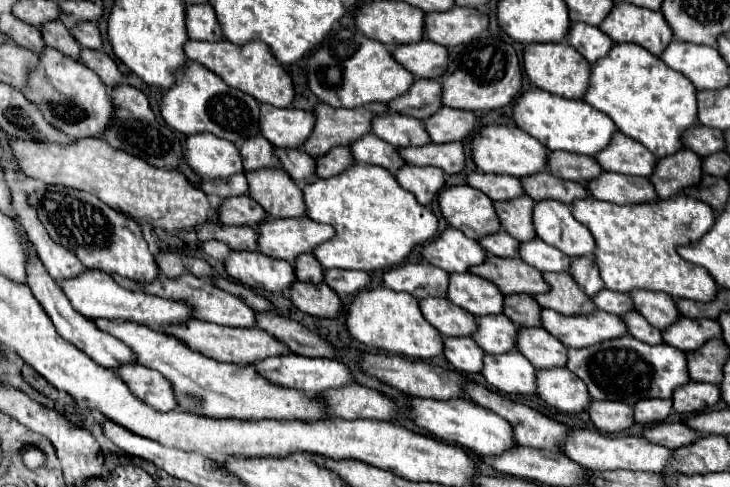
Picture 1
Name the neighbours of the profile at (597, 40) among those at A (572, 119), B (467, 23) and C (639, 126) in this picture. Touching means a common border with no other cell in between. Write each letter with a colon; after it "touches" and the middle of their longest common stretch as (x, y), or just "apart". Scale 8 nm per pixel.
A: apart
B: apart
C: touches (603, 55)

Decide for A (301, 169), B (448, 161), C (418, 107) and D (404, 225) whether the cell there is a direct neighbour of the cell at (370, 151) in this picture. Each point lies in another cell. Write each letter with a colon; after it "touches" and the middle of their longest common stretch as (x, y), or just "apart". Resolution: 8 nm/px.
A: apart
B: touches (400, 156)
C: apart
D: touches (374, 165)

